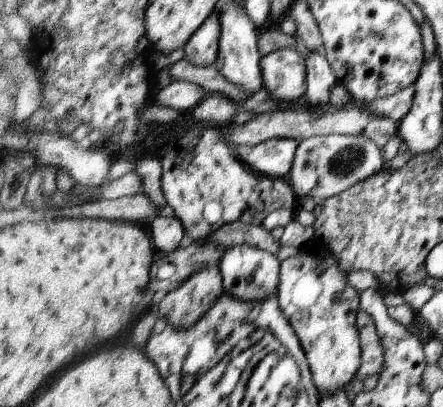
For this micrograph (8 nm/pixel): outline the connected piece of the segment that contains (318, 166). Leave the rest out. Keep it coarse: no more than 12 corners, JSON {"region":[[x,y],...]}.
{"region":[[352,134],[299,142],[288,181],[318,203],[380,172],[382,149]]}

